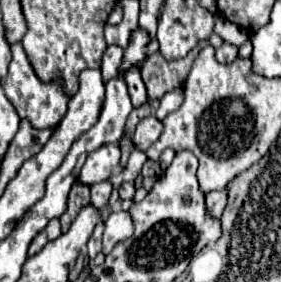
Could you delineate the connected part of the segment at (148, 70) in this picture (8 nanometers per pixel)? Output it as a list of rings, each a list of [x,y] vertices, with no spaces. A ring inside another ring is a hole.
[[[203,43],[197,49],[193,49],[187,57],[177,59],[177,61],[165,61],[163,55],[157,51],[145,63],[141,63],[141,77],[147,87],[149,101],[161,99],[167,91],[177,89],[185,83],[187,73],[191,71],[191,65],[193,65],[197,53],[201,51],[201,47],[203,47]]]

